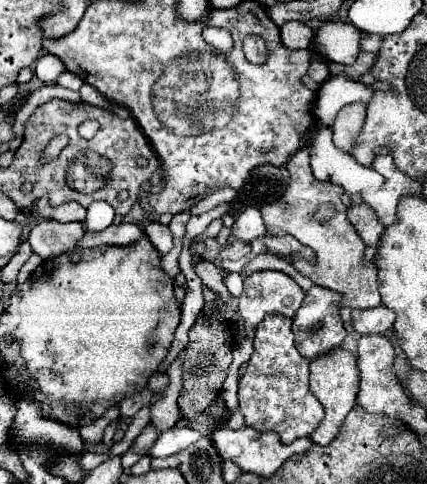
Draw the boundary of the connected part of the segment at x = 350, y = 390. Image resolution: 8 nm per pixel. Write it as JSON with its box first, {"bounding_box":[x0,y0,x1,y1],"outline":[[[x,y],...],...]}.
{"bounding_box":[310,348,360,446],"outline":[[[334,348],[334,350],[322,354],[320,358],[312,360],[312,364],[310,364],[310,390],[320,400],[320,404],[324,406],[324,412],[326,412],[324,422],[320,422],[318,430],[314,430],[314,434],[310,436],[310,440],[314,440],[316,444],[328,446],[338,436],[344,418],[354,408],[356,398],[358,398],[358,374],[360,374],[358,358],[356,358],[356,354],[352,354],[346,348]]]}

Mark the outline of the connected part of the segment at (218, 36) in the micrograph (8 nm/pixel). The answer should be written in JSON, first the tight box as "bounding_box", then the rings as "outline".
{"bounding_box":[202,26,234,54],"outline":[[[206,26],[202,34],[204,34],[206,44],[212,46],[220,54],[226,54],[226,52],[230,52],[234,48],[234,42],[230,38],[230,32],[224,32],[224,30],[216,30],[216,28]]]}

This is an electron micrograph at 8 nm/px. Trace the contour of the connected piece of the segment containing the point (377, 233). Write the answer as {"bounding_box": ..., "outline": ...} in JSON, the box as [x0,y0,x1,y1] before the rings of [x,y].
{"bounding_box":[348,204,384,246],"outline":[[[358,204],[358,206],[348,208],[348,222],[356,228],[358,236],[362,238],[362,242],[366,246],[378,244],[378,240],[382,236],[382,230],[384,230],[384,224],[378,220],[374,210],[370,210],[370,206]]]}

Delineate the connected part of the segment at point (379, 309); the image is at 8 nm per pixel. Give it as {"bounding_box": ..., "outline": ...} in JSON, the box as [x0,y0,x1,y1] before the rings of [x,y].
{"bounding_box":[352,306,396,334],"outline":[[[376,306],[370,310],[352,310],[352,324],[360,334],[388,334],[396,314],[386,306]]]}

